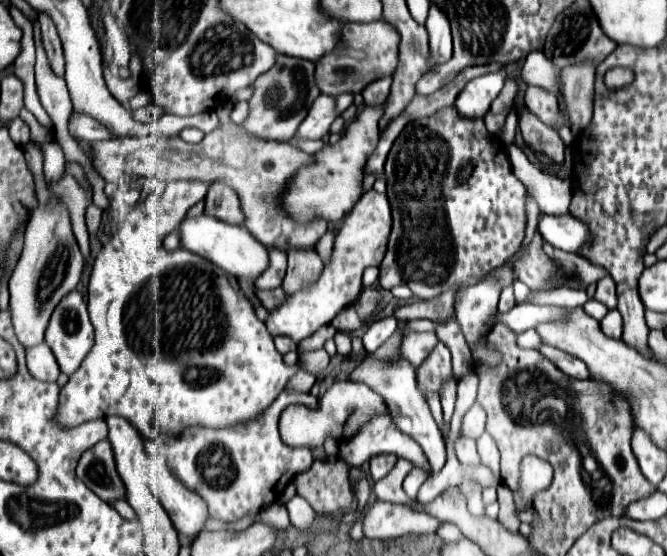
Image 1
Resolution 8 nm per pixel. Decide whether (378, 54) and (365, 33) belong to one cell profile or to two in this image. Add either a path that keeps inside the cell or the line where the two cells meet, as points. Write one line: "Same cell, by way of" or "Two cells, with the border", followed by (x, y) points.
Same cell, by way of (372, 44)

